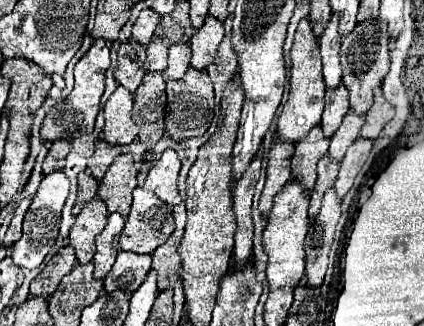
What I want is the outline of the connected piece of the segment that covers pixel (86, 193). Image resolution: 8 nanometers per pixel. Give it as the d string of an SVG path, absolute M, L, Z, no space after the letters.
M89 170L79 174L79 192L77 192L77 200L75 200L73 210L71 210L73 216L77 216L81 212L81 208L97 194L97 186L99 186L99 182L91 176Z

